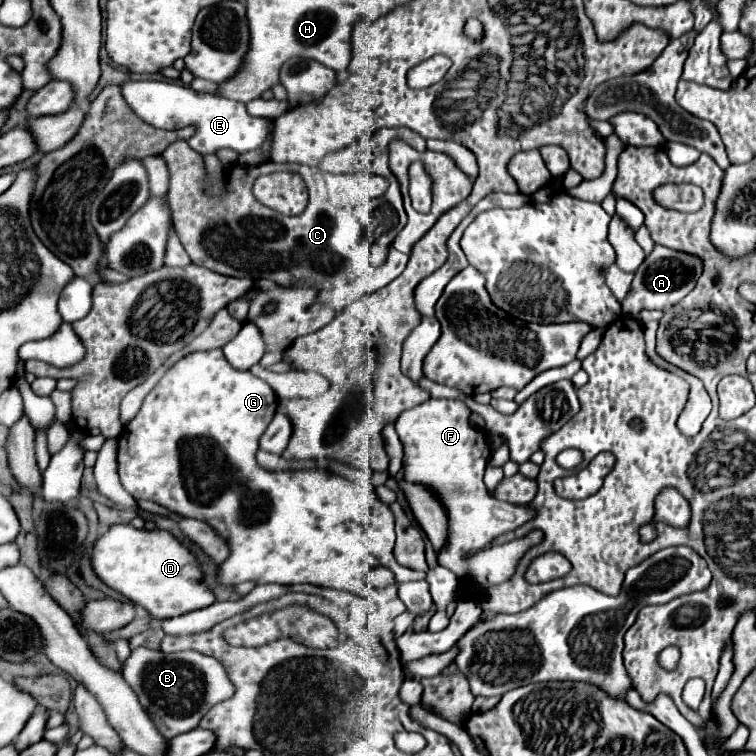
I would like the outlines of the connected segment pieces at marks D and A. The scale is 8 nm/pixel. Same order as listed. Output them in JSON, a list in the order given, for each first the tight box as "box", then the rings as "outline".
[{"box":[92,524,216,620],"outline":[[[132,524],[112,526],[92,548],[92,568],[106,586],[142,606],[158,620],[206,608],[216,602],[214,592],[204,582],[196,556],[166,530],[138,530]]]},{"box":[622,246,702,316],"outline":[[[656,246],[634,274],[634,288],[630,290],[630,296],[622,302],[624,314],[638,316],[640,310],[664,310],[674,306],[694,290],[702,270],[702,260],[698,256],[690,256],[686,252],[678,252],[666,246]]]}]

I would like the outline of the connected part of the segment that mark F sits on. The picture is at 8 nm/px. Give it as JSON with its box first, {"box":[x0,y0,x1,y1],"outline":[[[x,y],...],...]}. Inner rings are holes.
{"box":[394,400,544,592],"outline":[[[428,400],[424,404],[418,404],[402,412],[402,416],[398,416],[398,420],[394,422],[394,428],[404,446],[404,478],[408,482],[426,486],[432,494],[436,494],[448,516],[448,542],[436,554],[438,564],[452,570],[458,580],[466,580],[468,586],[480,588],[484,592],[492,588],[486,588],[486,584],[510,580],[516,572],[520,558],[532,546],[540,544],[544,534],[540,530],[534,530],[524,538],[494,548],[485,547],[492,538],[516,530],[528,520],[536,518],[536,510],[532,506],[510,504],[487,492],[483,478],[492,454],[488,430],[484,432],[480,428],[474,428],[468,422],[466,404],[458,400]],[[478,520],[482,520],[482,524],[478,524]],[[470,550],[476,550],[476,553],[464,558],[464,554]],[[482,579],[486,584],[482,584]]]}

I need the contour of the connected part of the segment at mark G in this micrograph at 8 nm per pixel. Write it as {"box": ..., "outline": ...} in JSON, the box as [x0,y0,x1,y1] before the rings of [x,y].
{"box":[118,350,424,602],"outline":[[[222,350],[192,352],[166,370],[160,382],[146,396],[136,418],[118,438],[118,472],[124,488],[134,498],[154,500],[174,514],[200,518],[208,522],[230,544],[230,556],[220,566],[222,584],[240,584],[256,580],[258,584],[316,584],[346,590],[356,596],[382,602],[398,594],[396,586],[374,590],[362,582],[370,568],[386,566],[394,572],[398,584],[424,580],[424,572],[400,566],[394,560],[394,514],[384,504],[374,484],[352,482],[326,470],[284,470],[270,472],[258,466],[256,450],[268,418],[276,412],[274,390],[254,378],[250,372],[236,370],[228,364]]]}

